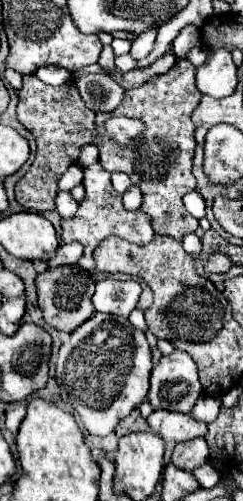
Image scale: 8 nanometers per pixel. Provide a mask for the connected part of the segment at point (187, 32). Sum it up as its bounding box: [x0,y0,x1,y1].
[172,26,200,58]

